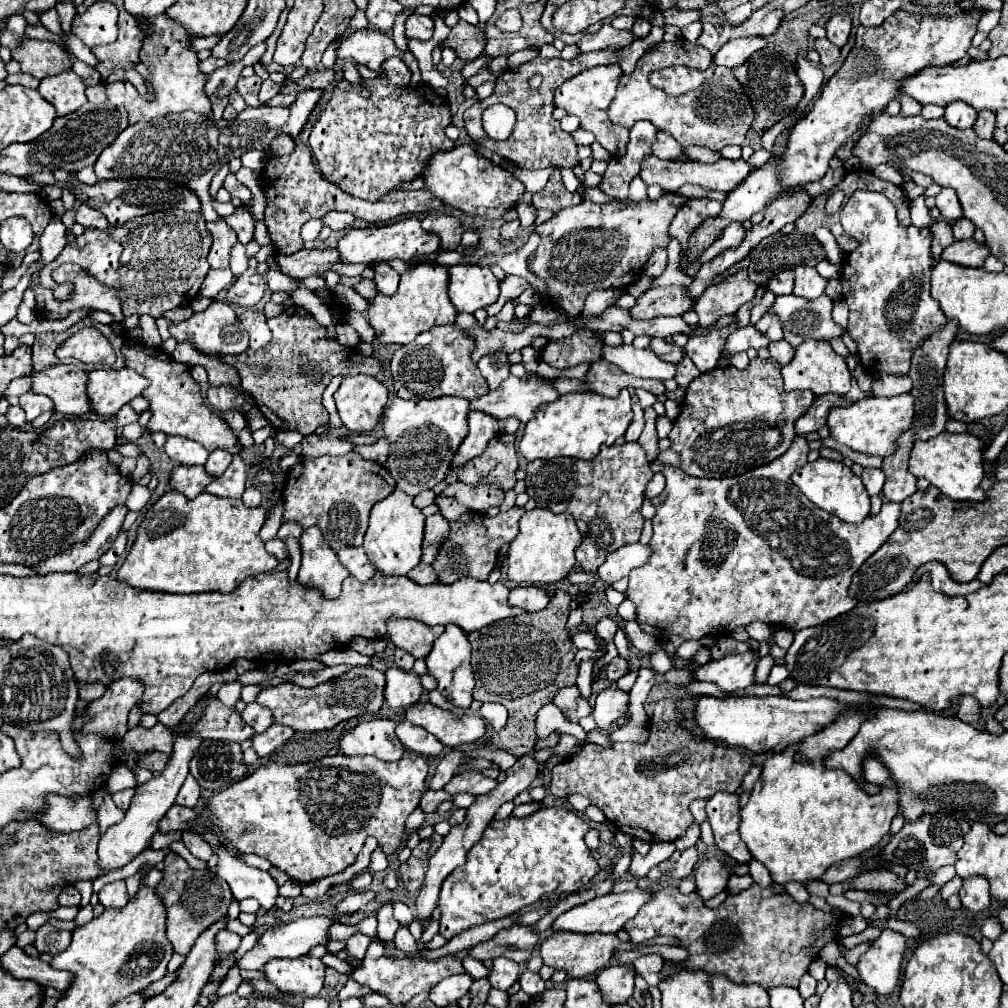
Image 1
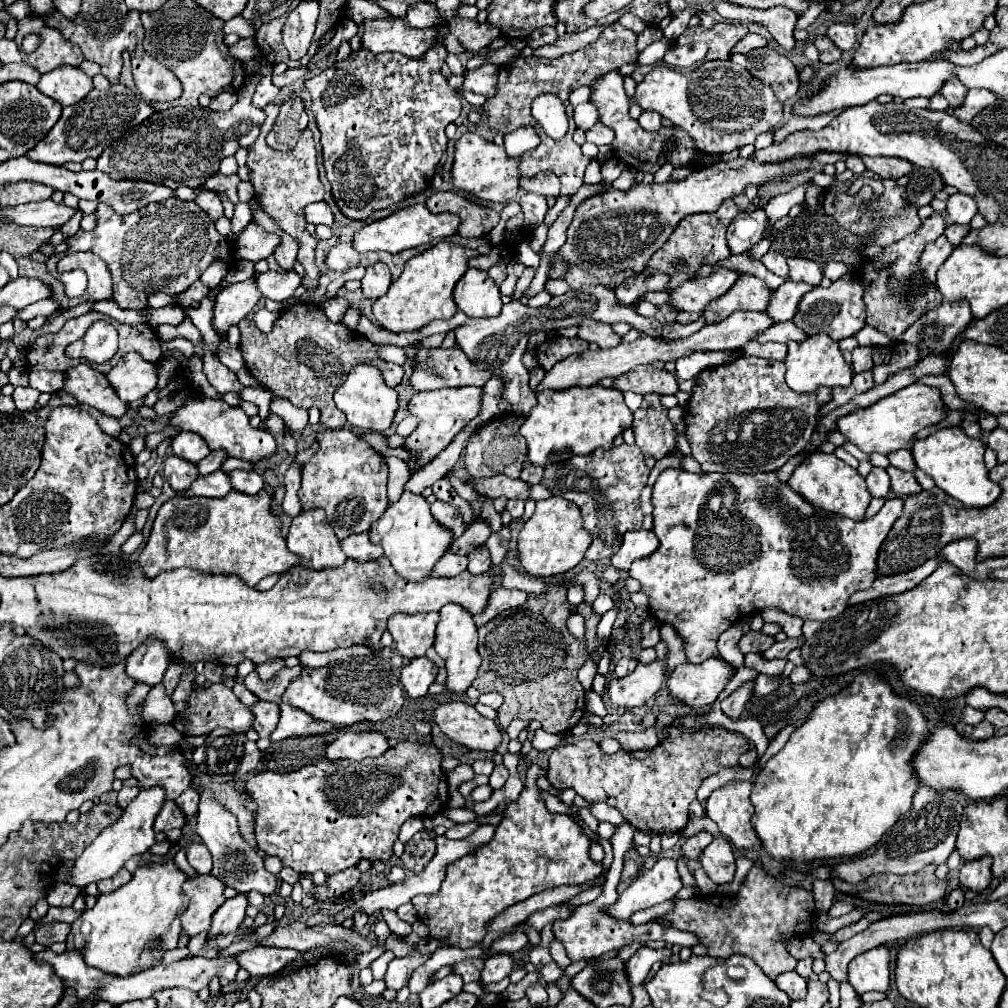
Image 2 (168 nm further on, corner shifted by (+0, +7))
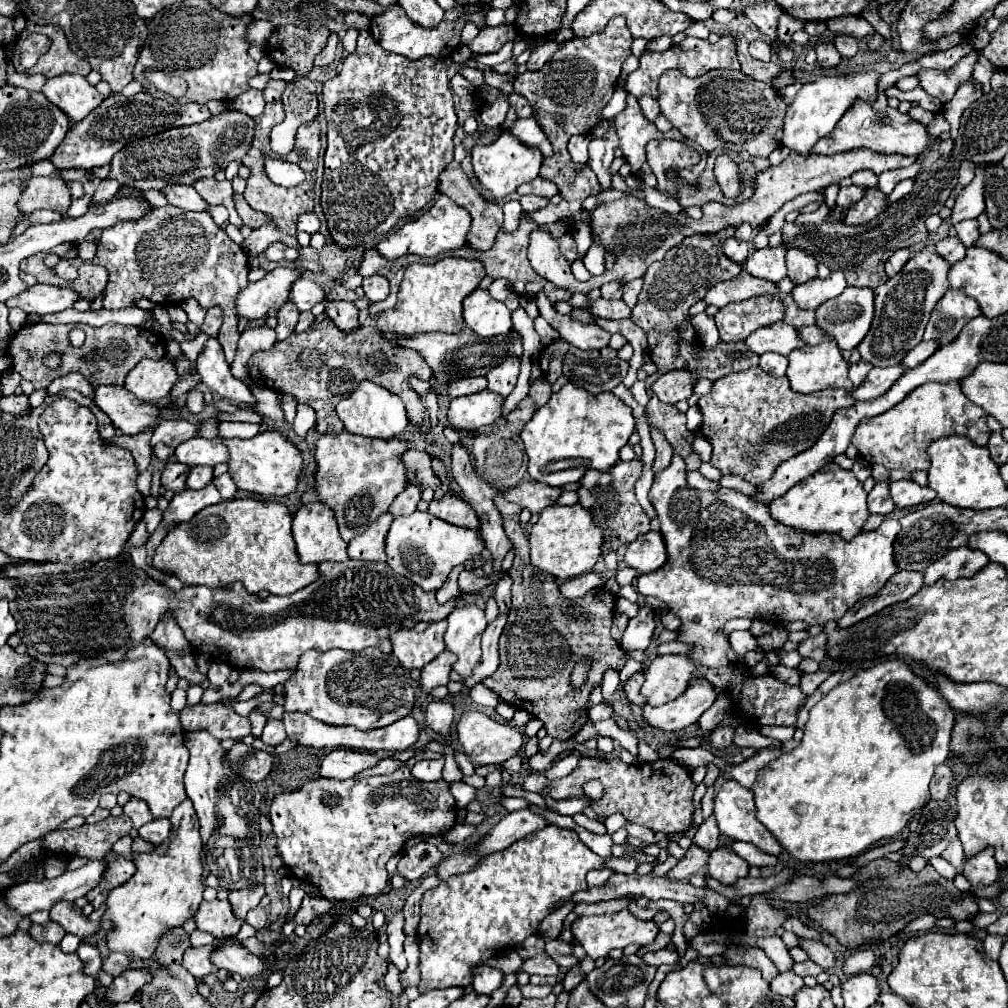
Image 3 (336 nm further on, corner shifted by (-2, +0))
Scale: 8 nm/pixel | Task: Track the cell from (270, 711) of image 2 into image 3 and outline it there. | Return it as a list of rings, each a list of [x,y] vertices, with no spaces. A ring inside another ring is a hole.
[[[267,721],[263,735],[261,735],[261,741],[267,745],[279,745],[285,739],[287,739],[287,733],[283,727],[283,721]]]

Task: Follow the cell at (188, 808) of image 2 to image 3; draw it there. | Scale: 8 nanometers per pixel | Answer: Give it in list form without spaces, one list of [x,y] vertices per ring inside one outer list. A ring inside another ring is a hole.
[[[185,799],[171,815],[171,835],[161,845],[155,845],[149,853],[133,853],[137,861],[135,875],[109,891],[107,911],[103,919],[115,923],[113,931],[107,935],[111,949],[109,959],[103,961],[103,969],[117,977],[129,965],[129,953],[137,957],[151,957],[159,937],[173,927],[181,927],[189,917],[193,917],[203,901],[203,863],[201,863],[201,837],[199,821],[191,799]]]

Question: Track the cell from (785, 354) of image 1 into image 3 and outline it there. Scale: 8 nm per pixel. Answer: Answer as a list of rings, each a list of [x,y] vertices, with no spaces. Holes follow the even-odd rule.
[[[763,353],[761,361],[759,361],[759,367],[763,371],[775,375],[775,377],[783,377],[785,369],[787,369],[787,357],[777,355],[777,353]]]

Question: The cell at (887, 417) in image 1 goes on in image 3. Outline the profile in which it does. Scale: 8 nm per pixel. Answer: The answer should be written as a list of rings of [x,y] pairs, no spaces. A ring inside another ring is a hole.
[[[961,381],[949,383],[925,383],[911,393],[907,393],[895,407],[889,411],[863,419],[855,433],[853,445],[857,447],[863,461],[869,465],[883,465],[891,469],[905,469],[913,471],[927,471],[929,469],[929,455],[927,447],[947,435],[965,435],[975,445],[985,447],[989,441],[989,427],[987,427],[987,411],[975,407],[969,409],[969,399],[961,391]]]

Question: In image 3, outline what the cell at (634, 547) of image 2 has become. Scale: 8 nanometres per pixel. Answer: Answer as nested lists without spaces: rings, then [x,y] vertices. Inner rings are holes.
[[[649,531],[637,537],[625,551],[625,561],[637,573],[649,573],[659,569],[667,561],[667,549],[661,531]]]

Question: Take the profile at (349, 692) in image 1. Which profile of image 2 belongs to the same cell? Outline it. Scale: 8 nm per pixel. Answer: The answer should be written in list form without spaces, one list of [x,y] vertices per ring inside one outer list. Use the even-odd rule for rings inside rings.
[[[379,654],[351,656],[325,668],[305,668],[281,696],[283,704],[305,710],[309,716],[335,726],[351,726],[361,720],[385,720],[401,710],[403,700],[405,694],[399,684],[399,668]]]

